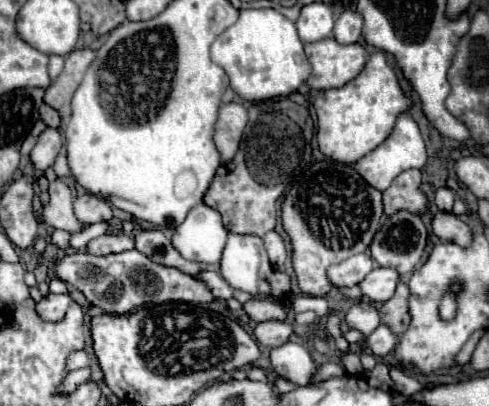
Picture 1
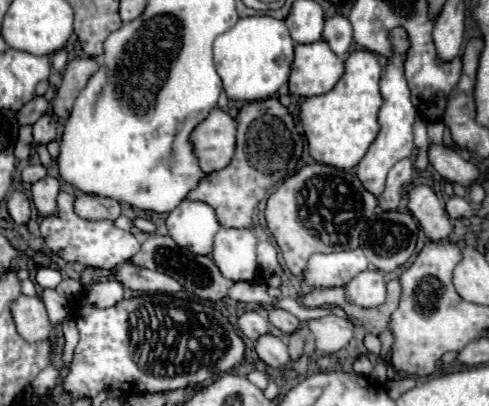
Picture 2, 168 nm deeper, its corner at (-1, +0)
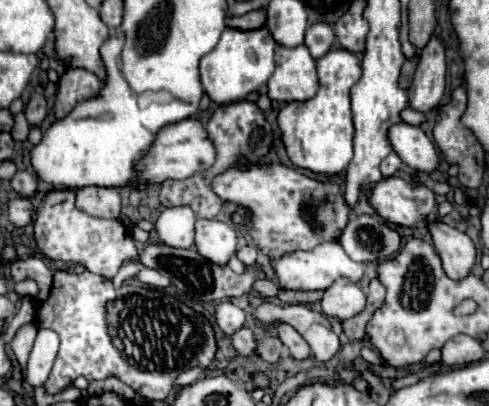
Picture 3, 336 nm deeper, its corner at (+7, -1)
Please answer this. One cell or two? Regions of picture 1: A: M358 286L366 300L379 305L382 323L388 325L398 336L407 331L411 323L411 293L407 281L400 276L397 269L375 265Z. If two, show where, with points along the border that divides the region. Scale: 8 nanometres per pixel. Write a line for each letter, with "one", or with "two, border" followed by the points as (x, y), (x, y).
A: two, border (404, 280), (395, 287), (394, 293), (379, 305)

